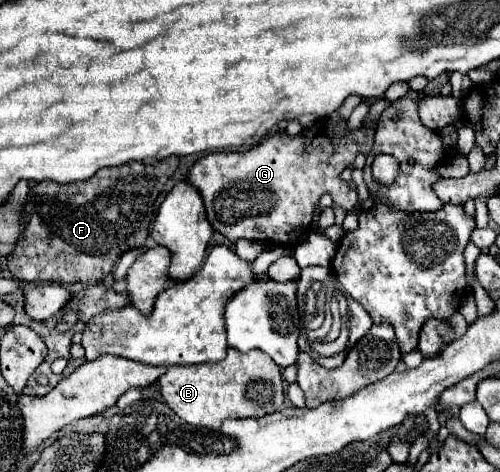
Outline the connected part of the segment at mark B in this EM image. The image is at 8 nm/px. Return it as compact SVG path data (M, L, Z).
M227 349L227 357L219 363L171 365L157 385L175 415L189 425L205 429L219 429L225 419L261 419L279 411L285 397L279 365L271 361L267 353L257 349L249 353Z

